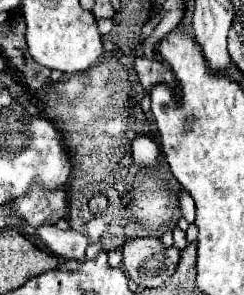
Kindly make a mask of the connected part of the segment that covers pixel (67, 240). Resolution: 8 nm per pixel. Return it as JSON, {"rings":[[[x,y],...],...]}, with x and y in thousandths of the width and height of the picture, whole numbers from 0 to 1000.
{"rings":[[[180,759],[148,780],[172,820],[230,861],[270,881],[344,881],[344,847],[361,834],[361,807],[311,780],[238,780],[221,759]]]}

